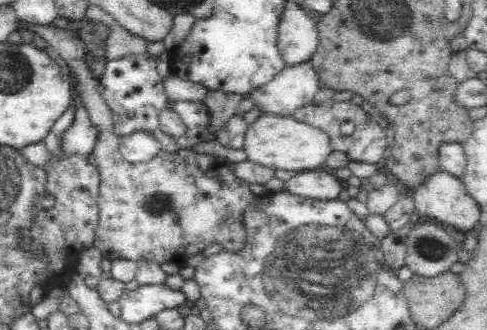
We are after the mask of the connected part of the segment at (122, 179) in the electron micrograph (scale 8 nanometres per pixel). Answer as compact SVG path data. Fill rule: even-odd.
M17 20L19 30L28 30L36 36L40 36L48 42L60 58L69 65L73 76L77 79L77 90L79 91L80 104L87 110L92 126L97 130L97 139L91 154L97 161L97 169L100 173L99 180L99 223L96 227L94 244L104 258L111 261L126 259L129 261L140 261L146 259L161 265L164 262L174 262L174 257L190 256L202 252L204 248L213 242L219 242L223 249L241 249L246 242L243 227L243 212L248 204L254 202L258 197L250 192L243 180L235 177L232 172L234 162L216 158L211 154L196 154L190 149L164 150L162 149L152 160L146 162L129 163L124 159L119 149L119 138L114 131L114 117L112 109L108 106L105 92L99 88L99 79L91 71L89 62L89 51L84 39L70 28L60 28L52 23L39 25Z

